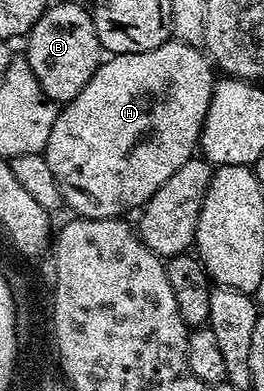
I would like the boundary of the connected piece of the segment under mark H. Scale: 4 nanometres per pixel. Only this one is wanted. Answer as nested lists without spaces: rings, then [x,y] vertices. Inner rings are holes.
[[[181,41],[148,49],[148,53],[110,55],[103,61],[92,73],[92,81],[59,110],[52,133],[48,133],[44,154],[56,185],[60,185],[63,204],[84,219],[116,219],[145,208],[160,185],[184,161],[195,158],[199,150],[204,117],[216,82],[213,70],[205,50]]]

